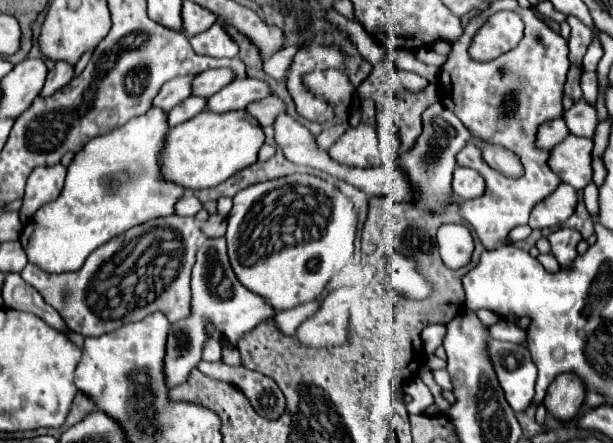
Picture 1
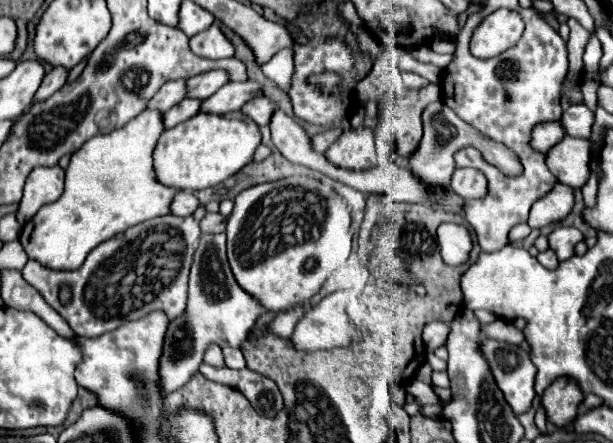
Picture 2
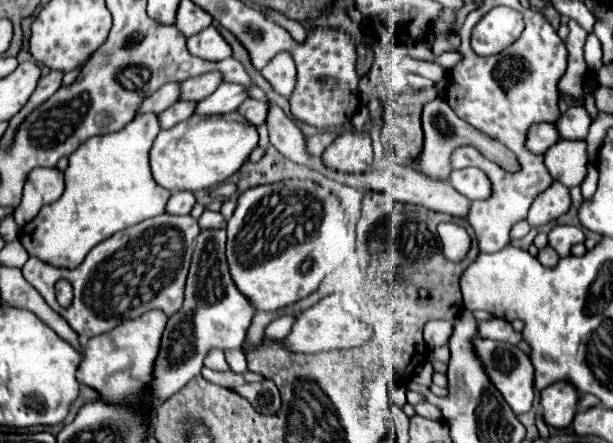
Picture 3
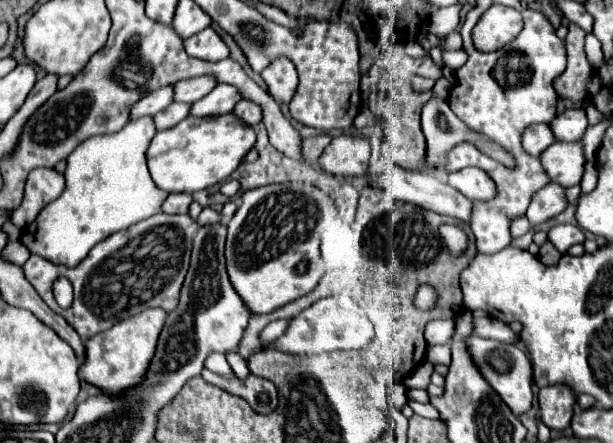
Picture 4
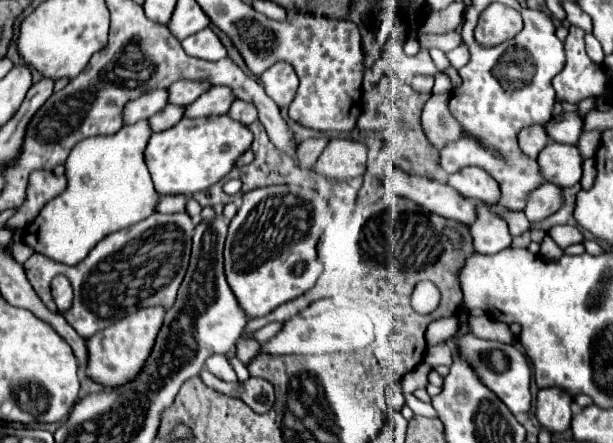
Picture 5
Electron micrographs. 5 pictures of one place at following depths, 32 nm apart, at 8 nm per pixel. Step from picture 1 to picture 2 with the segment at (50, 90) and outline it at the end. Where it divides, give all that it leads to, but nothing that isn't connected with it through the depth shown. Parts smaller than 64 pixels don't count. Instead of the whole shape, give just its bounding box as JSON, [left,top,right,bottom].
[32,68,68,104]

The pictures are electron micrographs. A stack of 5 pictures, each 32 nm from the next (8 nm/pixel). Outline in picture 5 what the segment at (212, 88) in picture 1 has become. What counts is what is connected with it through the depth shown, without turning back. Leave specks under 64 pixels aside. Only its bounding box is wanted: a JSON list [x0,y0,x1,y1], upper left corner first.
[168,80,210,106]

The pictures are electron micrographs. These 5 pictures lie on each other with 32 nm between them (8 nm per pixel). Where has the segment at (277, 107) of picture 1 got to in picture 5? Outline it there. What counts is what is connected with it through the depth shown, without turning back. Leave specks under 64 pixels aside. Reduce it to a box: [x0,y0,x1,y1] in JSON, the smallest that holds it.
[228,100,258,124]

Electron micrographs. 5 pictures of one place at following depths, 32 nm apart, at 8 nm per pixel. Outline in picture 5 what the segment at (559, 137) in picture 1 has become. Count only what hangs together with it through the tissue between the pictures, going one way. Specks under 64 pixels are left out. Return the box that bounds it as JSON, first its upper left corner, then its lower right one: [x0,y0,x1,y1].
[518,126,548,158]

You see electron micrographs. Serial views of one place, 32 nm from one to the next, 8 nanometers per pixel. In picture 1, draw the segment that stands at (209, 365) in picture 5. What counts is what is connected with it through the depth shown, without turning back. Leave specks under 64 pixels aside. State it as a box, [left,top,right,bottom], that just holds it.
[202,339,222,362]

